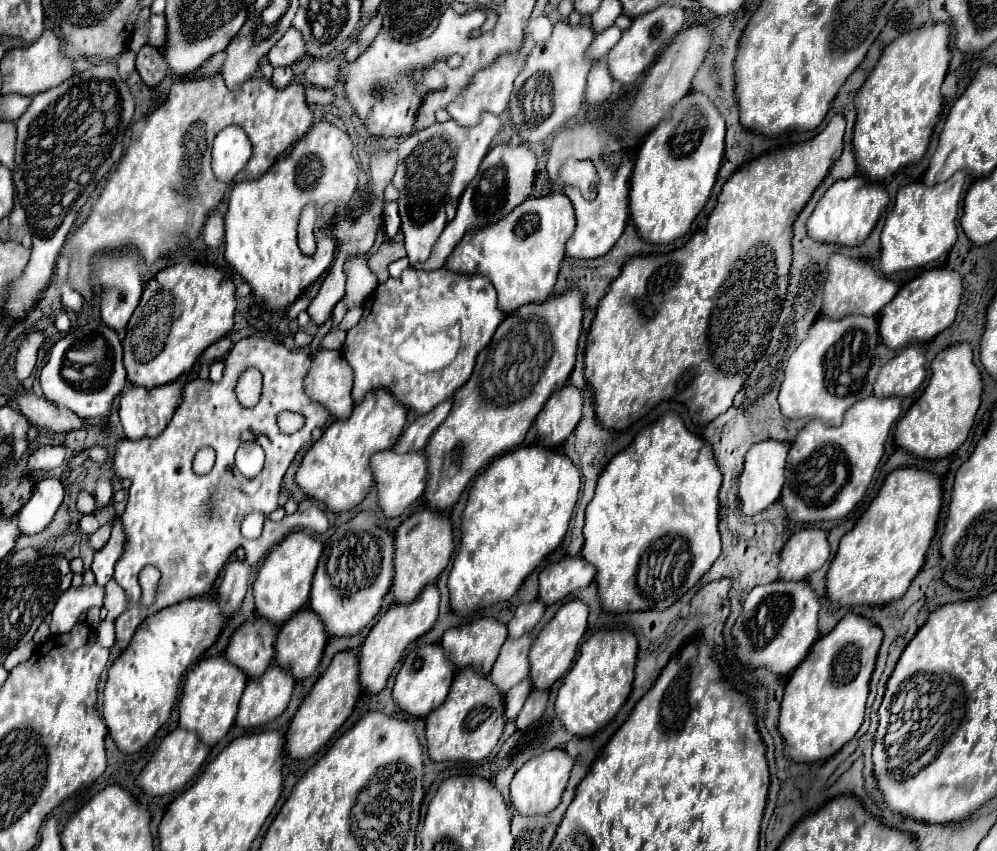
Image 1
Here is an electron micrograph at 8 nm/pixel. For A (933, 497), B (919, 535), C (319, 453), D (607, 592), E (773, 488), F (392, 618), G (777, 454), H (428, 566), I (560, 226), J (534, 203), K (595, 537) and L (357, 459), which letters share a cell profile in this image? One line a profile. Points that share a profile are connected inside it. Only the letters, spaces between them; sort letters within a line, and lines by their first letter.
A B
C L
D K
E G
F
H
I J

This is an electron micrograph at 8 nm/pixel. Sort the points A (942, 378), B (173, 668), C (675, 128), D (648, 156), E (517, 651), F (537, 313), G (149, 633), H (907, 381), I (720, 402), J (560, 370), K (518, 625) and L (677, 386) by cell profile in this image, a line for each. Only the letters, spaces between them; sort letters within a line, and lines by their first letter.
A
B G
C D
E
F J
H
I L
K

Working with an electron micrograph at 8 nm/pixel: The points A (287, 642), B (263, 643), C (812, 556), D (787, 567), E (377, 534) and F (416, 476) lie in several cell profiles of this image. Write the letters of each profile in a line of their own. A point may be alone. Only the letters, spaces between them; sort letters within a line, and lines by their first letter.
A
B
C D
E
F

